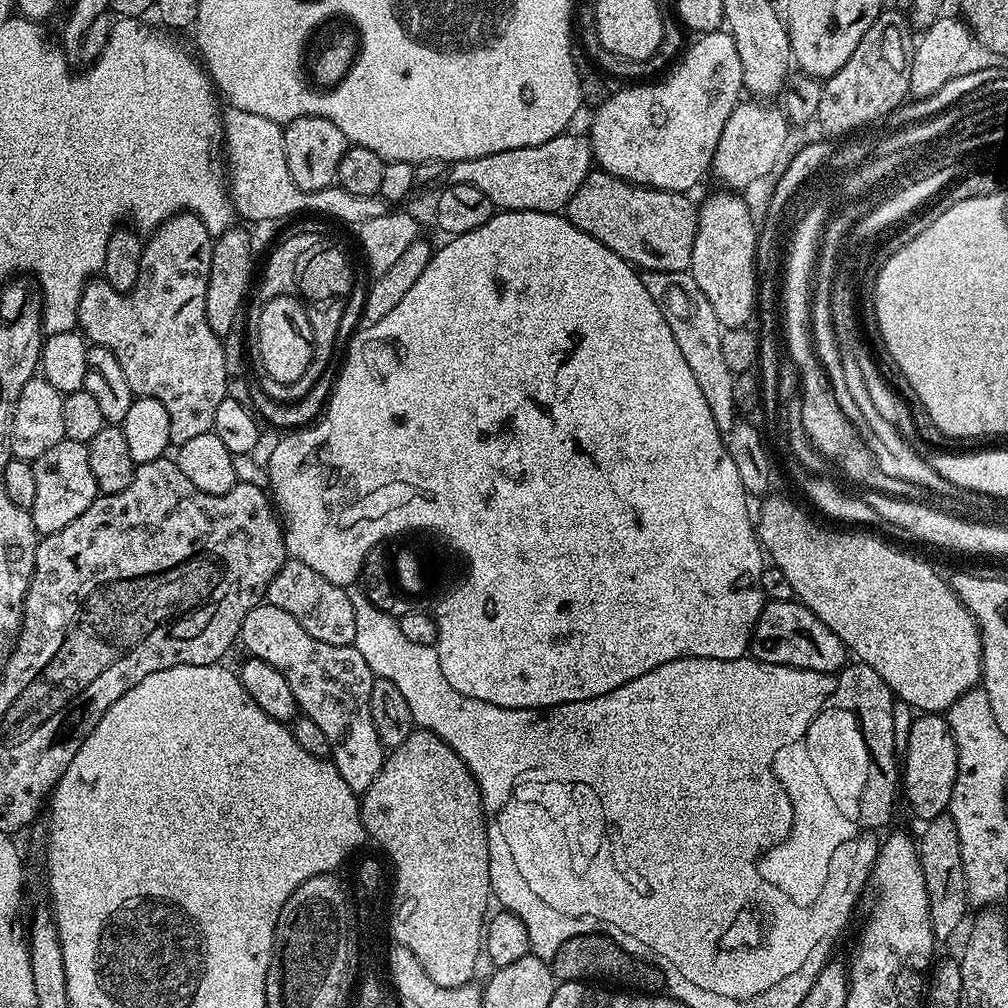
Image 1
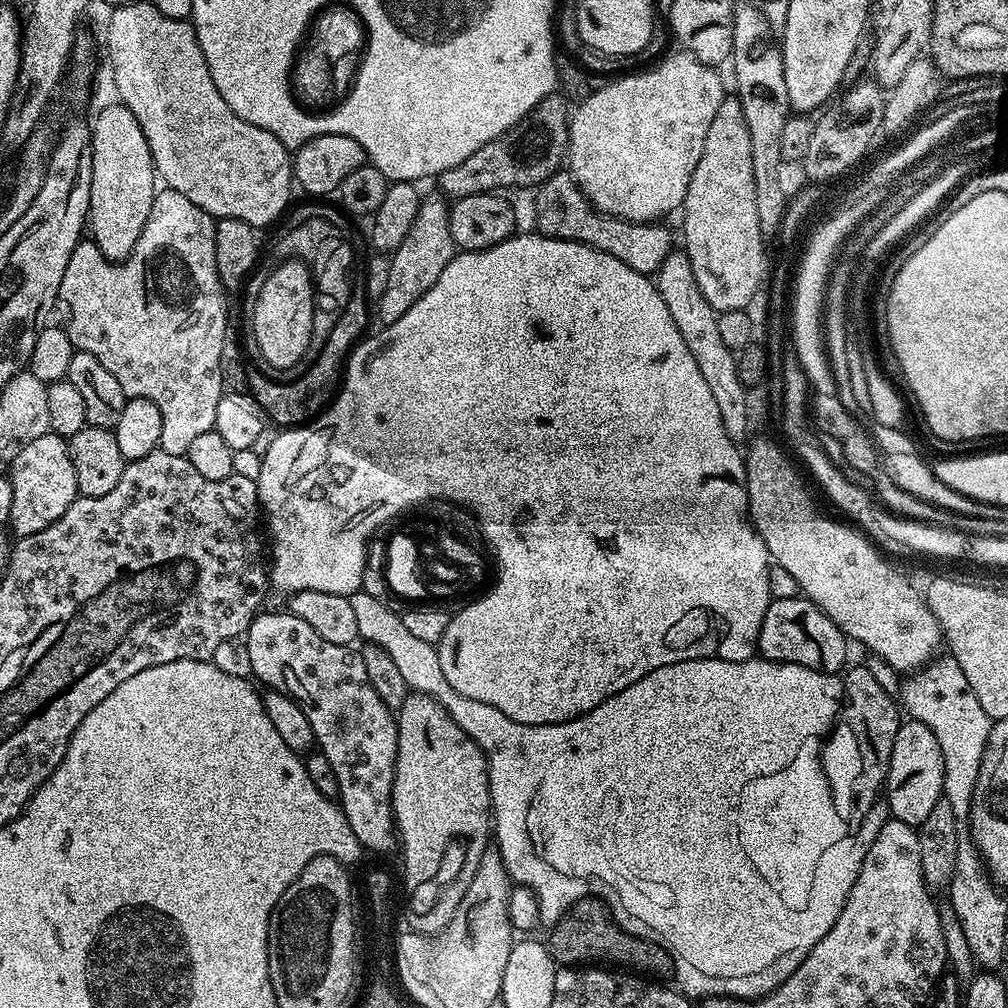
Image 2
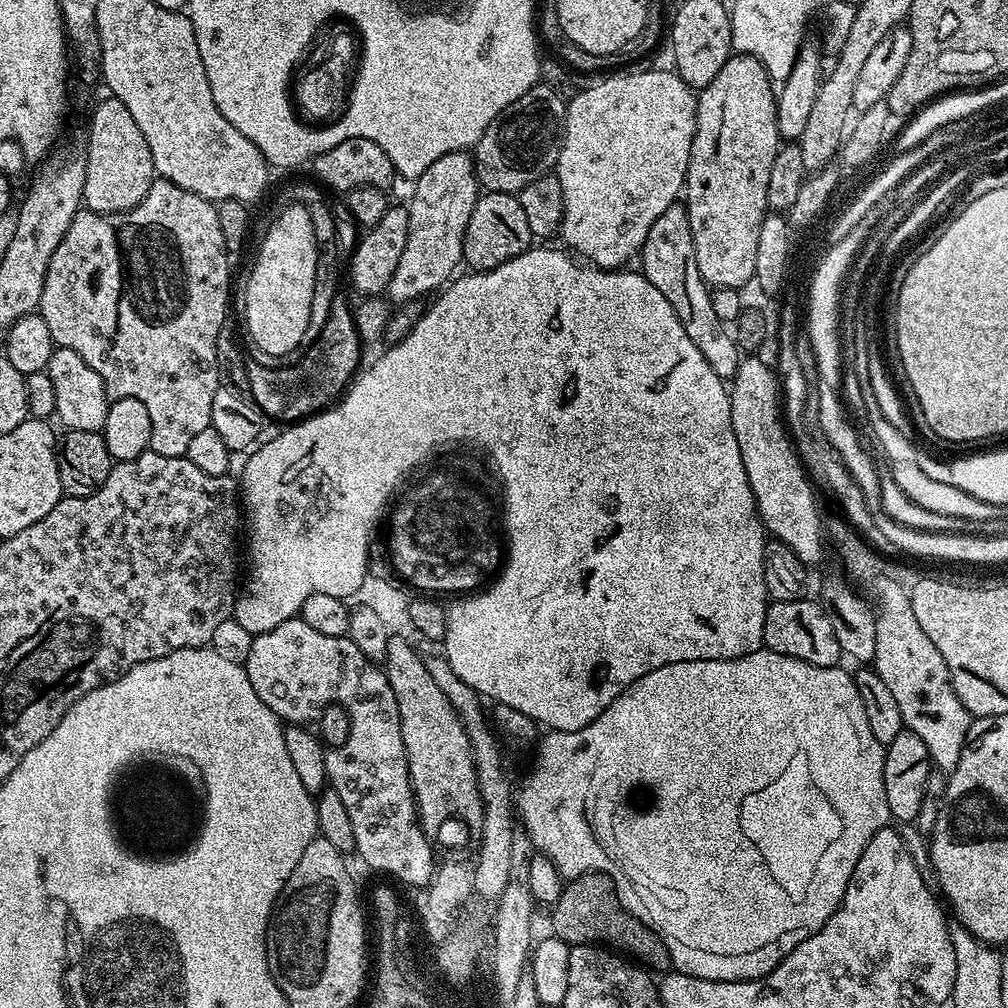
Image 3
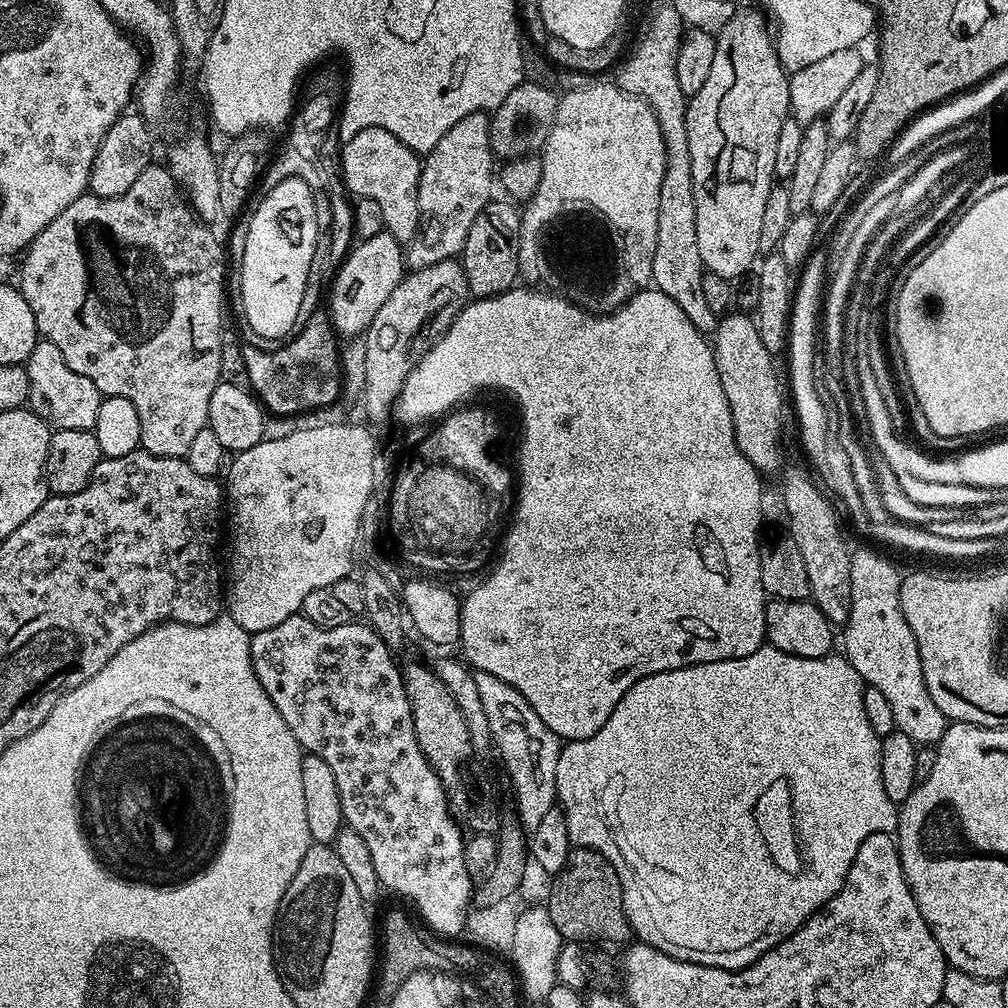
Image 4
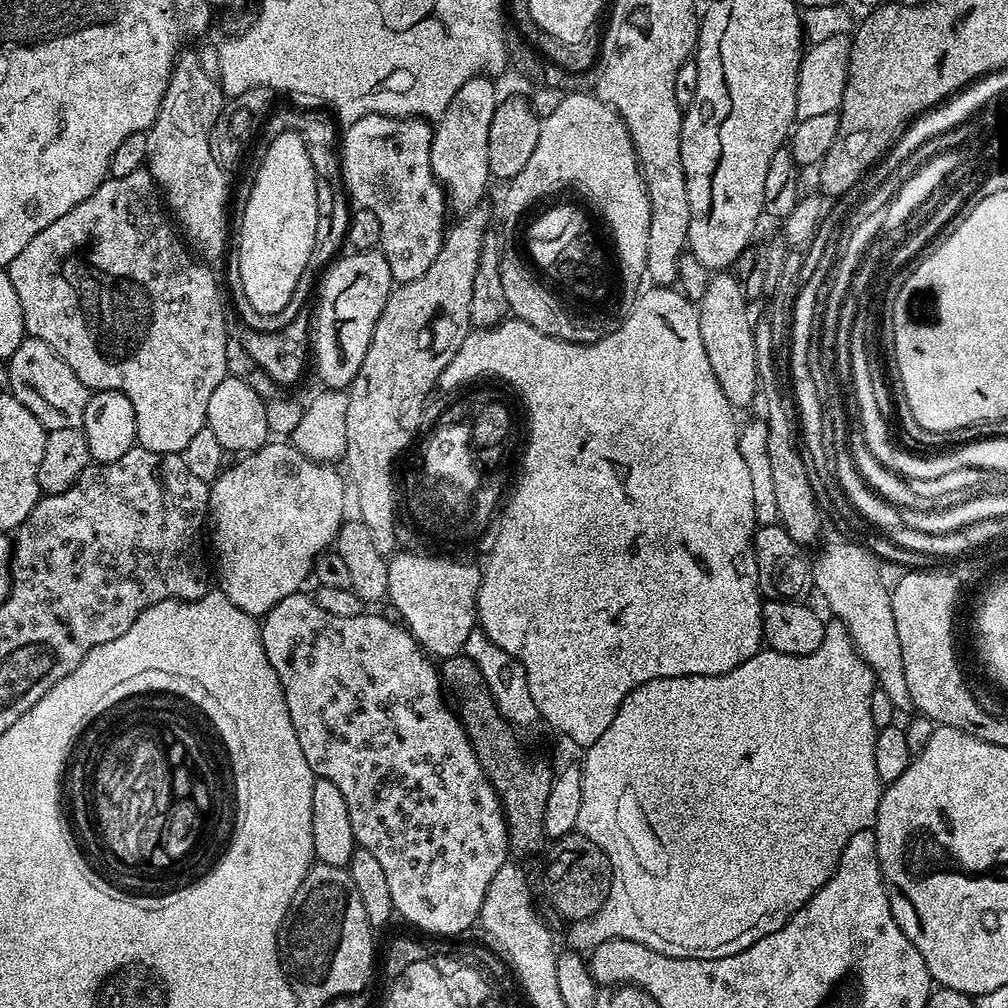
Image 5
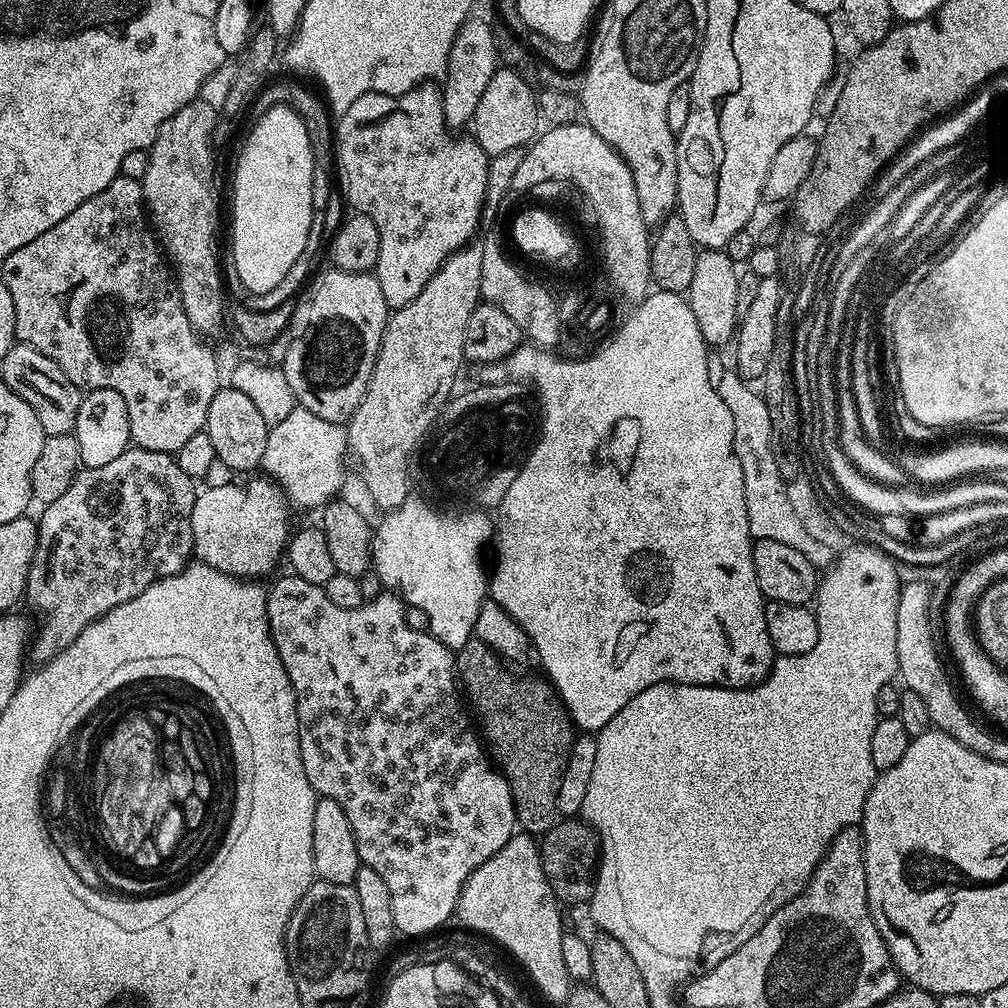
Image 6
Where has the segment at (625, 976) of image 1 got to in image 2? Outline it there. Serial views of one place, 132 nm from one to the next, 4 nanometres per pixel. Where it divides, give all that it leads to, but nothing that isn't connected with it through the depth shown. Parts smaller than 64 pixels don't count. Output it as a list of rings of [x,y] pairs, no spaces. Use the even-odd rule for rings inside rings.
[[[585,898],[577,900],[565,912],[564,917],[551,929],[546,937],[548,953],[560,966],[624,966],[632,964],[631,971],[643,974],[656,982],[668,982],[676,975],[674,958],[653,940],[646,940],[642,936],[634,936],[624,931],[617,920],[612,917],[603,899]]]

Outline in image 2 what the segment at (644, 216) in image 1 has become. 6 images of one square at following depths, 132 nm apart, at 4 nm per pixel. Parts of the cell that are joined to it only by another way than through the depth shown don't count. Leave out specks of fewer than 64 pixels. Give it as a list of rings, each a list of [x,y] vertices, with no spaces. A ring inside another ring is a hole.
[[[561,170],[554,173],[550,178],[546,178],[535,192],[534,228],[542,236],[553,236],[559,240],[573,240],[586,246],[594,246],[594,250],[614,254],[614,258],[618,258],[618,262],[626,262],[630,270],[638,270],[645,274],[656,273],[674,250],[672,232],[664,222],[623,220],[598,211],[588,199],[588,195],[580,189],[571,171]]]

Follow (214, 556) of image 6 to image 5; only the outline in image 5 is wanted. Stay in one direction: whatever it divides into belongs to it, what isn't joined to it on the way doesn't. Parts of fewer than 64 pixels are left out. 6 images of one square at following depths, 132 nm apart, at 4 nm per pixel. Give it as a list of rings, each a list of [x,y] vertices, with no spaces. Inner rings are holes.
[[[269,442],[263,444],[257,452],[249,452],[236,465],[225,467],[220,473],[220,477],[213,480],[208,490],[208,520],[210,521],[210,532],[212,528],[212,548],[216,551],[216,572],[214,568],[214,576],[220,579],[218,584],[219,591],[230,602],[234,602],[234,606],[238,606],[238,610],[242,610],[246,614],[257,618],[263,618],[267,612],[274,606],[278,606],[278,602],[282,602],[282,598],[286,598],[290,594],[301,591],[305,587],[304,579],[309,579],[310,573],[313,571],[314,565],[318,557],[329,551],[333,547],[336,535],[340,532],[340,525],[346,519],[344,513],[344,488],[346,492],[346,480],[343,475],[340,476],[335,472],[333,465],[328,462],[319,460],[311,460],[302,455],[297,448],[292,447],[288,442]]]

